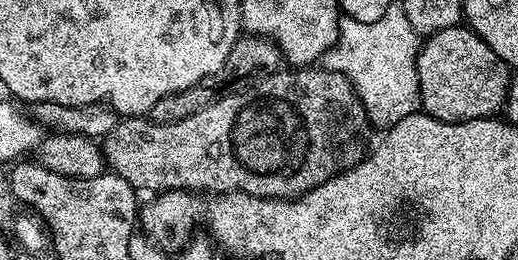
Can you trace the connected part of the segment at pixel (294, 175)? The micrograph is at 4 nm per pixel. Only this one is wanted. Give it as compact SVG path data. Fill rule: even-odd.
M309 65L299 69L281 69L275 71L266 78L253 82L251 86L243 91L234 91L223 95L222 98L214 100L206 109L186 117L182 121L173 123L156 123L147 117L124 117L120 124L110 134L105 135L102 140L104 162L107 170L113 175L121 177L136 188L137 192L152 191L151 193L163 193L165 191L190 191L193 193L223 193L226 191L241 191L254 197L263 199L299 199L300 196L310 193L318 185L330 181L334 176L340 175L343 171L351 171L354 165L364 161L366 146L364 147L364 134L370 131L368 114L354 89L354 85L347 77L337 71L325 71Z

